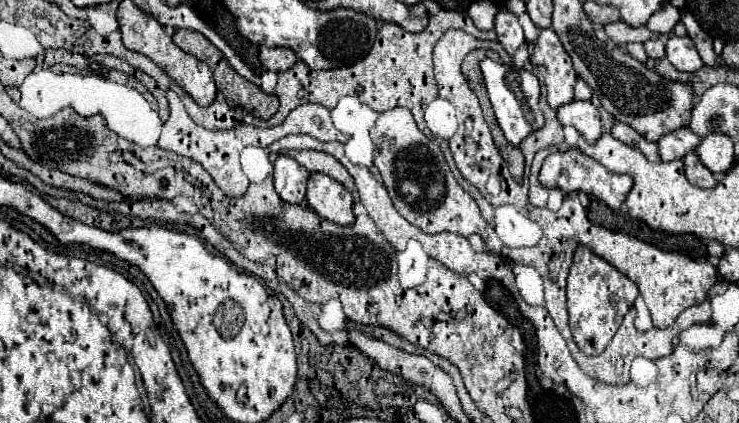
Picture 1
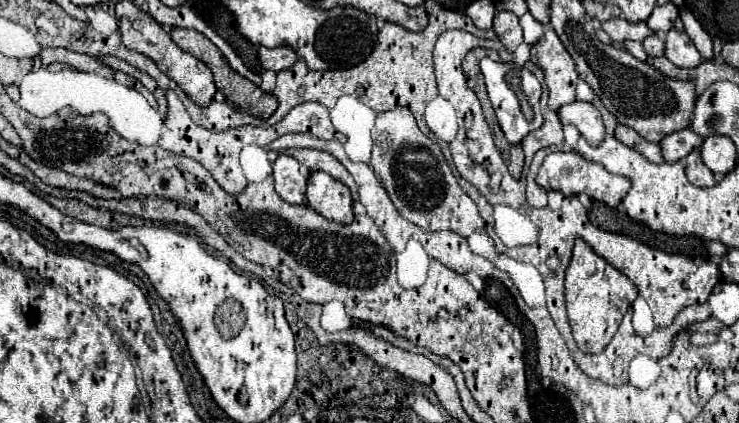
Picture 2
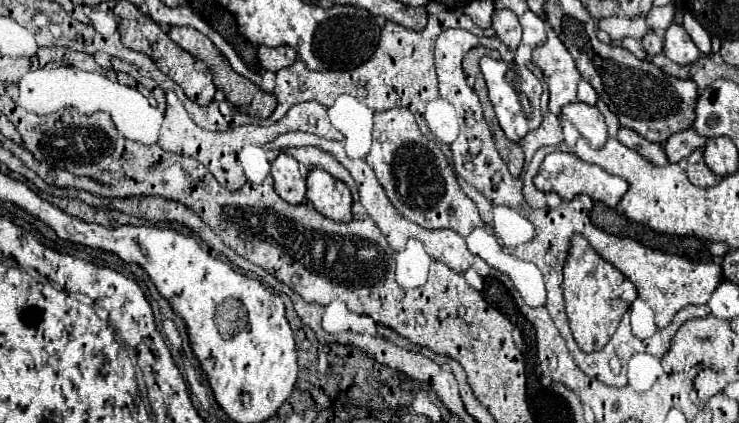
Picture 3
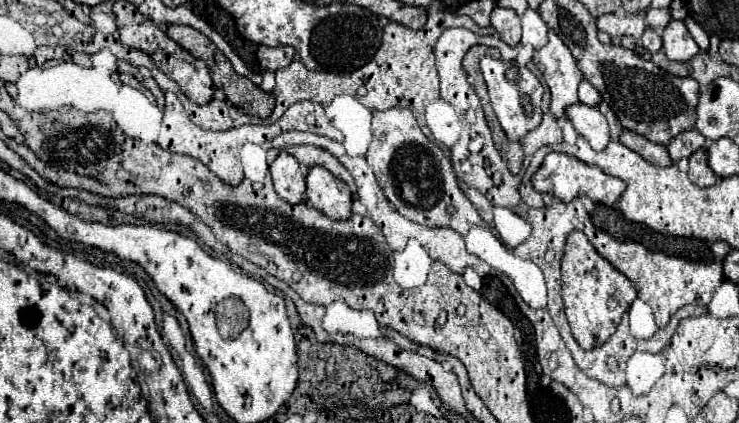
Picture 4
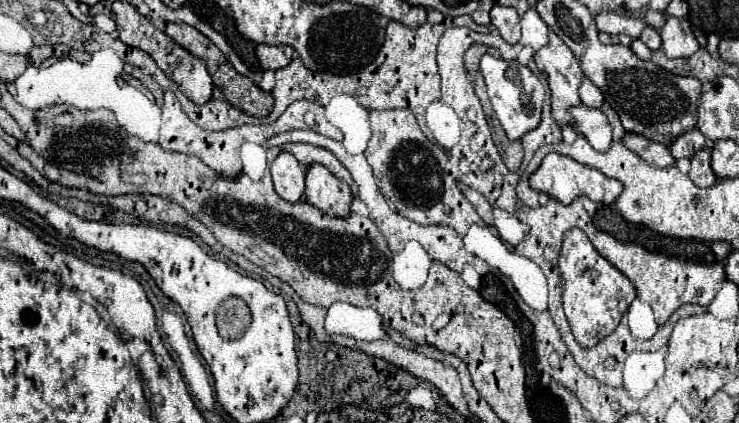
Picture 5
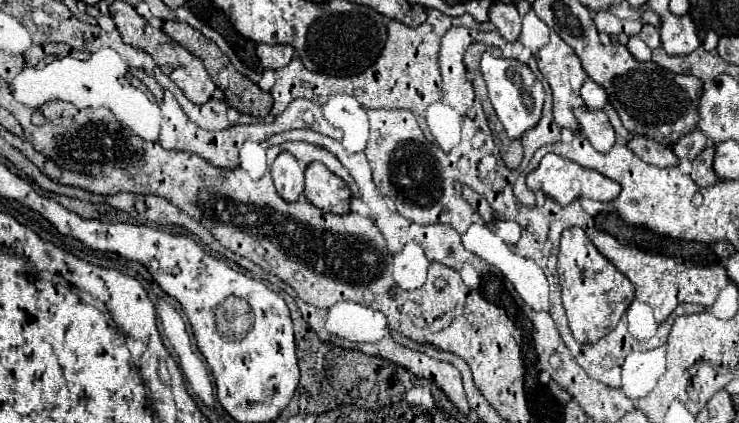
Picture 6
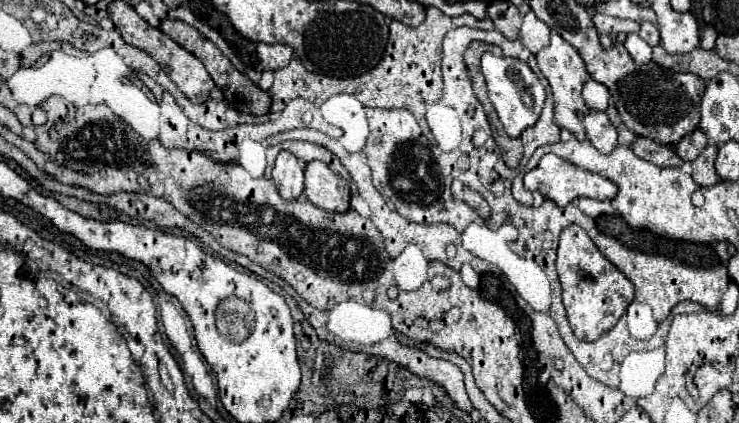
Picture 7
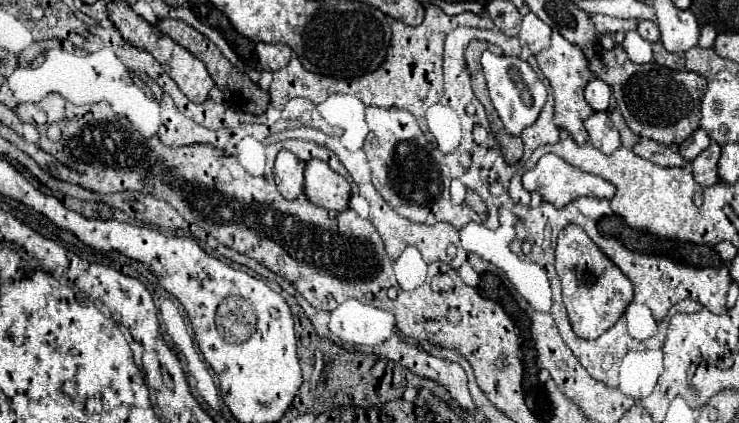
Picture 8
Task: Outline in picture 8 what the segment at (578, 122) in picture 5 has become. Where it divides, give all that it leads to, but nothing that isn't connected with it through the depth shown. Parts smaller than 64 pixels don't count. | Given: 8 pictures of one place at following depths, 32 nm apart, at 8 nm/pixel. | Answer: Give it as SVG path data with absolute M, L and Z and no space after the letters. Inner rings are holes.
M594 112L584 120L584 126L588 130L590 142L594 148L598 148L604 154L612 154L620 146L620 134L612 126L606 112Z

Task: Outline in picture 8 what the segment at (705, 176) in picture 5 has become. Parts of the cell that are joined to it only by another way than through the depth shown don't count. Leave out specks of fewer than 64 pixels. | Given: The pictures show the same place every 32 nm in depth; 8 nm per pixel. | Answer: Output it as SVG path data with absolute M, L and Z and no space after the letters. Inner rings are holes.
M710 144L694 162L692 162L692 176L700 186L712 186L718 182L718 170L716 160L720 156L720 146Z

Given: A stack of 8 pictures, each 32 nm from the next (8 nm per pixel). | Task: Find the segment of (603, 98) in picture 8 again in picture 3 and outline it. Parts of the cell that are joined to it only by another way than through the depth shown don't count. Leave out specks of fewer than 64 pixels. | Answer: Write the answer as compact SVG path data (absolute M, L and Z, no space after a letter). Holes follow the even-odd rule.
M580 80L580 84L578 84L578 100L586 102L586 104L594 104L598 100L594 88L586 80Z

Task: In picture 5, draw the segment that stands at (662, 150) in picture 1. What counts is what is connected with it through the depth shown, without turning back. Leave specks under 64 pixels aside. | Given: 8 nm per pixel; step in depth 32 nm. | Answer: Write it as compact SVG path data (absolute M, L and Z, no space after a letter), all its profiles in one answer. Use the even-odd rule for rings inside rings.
M690 130L690 132L684 132L680 134L672 144L670 144L670 152L676 160L680 158L690 158L694 156L698 150L702 150L706 146L706 138L702 136L700 130Z

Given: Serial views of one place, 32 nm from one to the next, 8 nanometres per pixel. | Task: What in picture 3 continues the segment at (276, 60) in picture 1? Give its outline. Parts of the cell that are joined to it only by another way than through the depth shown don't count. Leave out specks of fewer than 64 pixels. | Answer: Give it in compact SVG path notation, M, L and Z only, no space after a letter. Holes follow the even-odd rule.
M260 46L258 50L258 60L262 64L262 68L278 72L282 68L288 68L296 62L296 52L290 46L278 46L278 48L268 48L268 46Z

